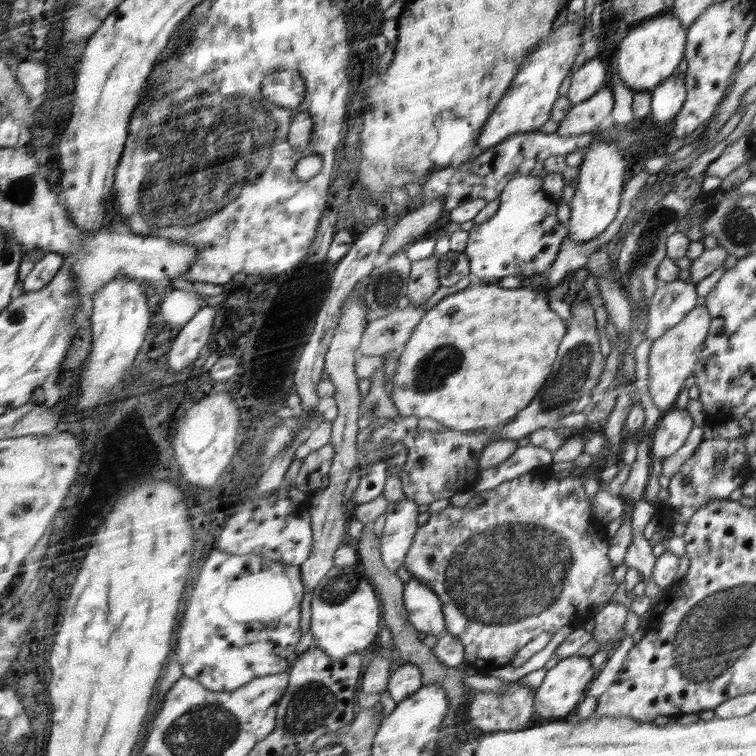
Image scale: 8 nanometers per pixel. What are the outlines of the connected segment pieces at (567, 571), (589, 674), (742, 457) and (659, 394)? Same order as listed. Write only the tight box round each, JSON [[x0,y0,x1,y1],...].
[[404,470,618,676],[535,654,594,723],[658,431,752,530],[648,305,712,414]]

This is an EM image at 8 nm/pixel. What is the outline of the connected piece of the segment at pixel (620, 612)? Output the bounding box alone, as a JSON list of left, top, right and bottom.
[590,601,626,647]

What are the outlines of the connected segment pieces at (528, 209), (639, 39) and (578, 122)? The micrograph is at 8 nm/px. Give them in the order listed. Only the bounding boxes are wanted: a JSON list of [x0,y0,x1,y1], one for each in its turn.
[[463,174,567,284],[617,13,688,92],[555,88,614,137]]

